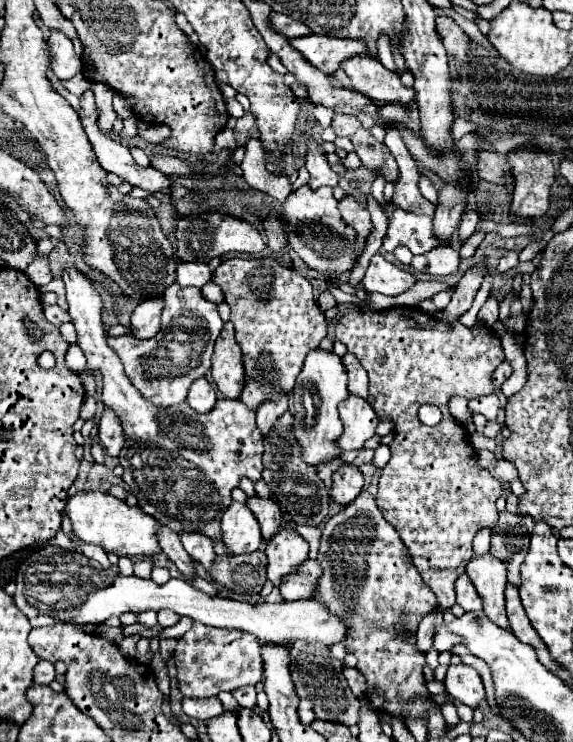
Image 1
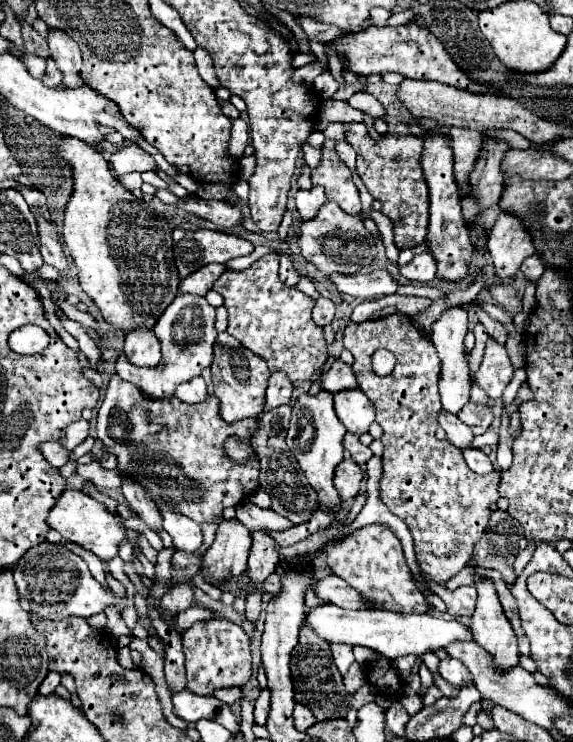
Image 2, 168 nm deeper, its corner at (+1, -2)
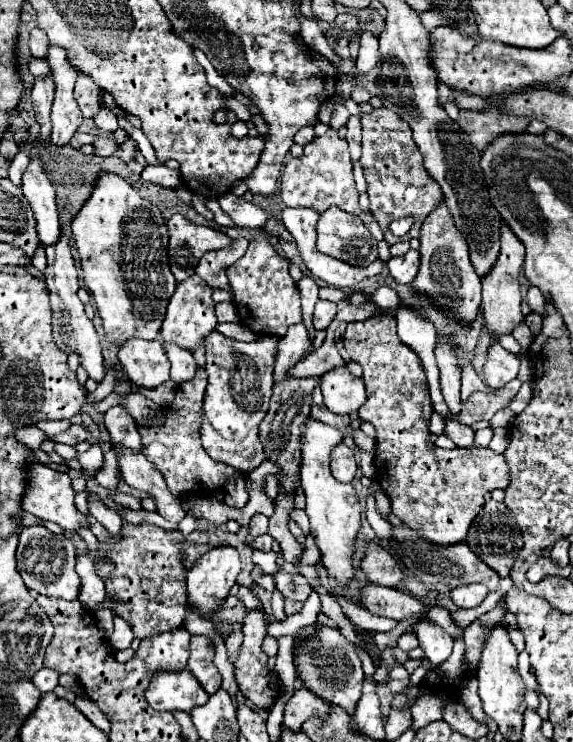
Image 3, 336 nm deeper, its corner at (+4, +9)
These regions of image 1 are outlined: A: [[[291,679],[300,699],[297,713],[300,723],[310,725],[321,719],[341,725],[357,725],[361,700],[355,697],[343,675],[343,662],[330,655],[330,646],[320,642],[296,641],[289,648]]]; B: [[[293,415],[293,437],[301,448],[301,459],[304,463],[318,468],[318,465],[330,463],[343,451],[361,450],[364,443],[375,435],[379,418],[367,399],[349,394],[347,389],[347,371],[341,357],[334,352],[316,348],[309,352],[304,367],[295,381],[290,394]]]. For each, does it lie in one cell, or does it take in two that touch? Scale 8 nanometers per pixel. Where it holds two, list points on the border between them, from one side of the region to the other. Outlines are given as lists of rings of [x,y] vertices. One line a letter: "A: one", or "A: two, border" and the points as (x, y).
A: two, border (300, 700), (308, 699), (310, 701), (316, 718)
B: two, border (349, 394), (337, 406), (338, 416), (342, 424), (341, 434), (336, 440), (339, 452)

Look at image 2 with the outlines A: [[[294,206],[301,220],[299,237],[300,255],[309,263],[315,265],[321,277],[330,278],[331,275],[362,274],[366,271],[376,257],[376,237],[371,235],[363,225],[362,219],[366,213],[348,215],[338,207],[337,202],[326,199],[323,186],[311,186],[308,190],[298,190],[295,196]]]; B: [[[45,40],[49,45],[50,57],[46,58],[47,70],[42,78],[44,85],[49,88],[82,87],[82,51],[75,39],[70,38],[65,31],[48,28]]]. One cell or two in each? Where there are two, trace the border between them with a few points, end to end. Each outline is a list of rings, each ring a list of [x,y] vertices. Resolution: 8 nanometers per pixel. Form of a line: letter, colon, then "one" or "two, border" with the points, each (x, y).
A: two, border (327, 200), (320, 205), (313, 216), (306, 220), (301, 220)
B: two, border (49, 57), (56, 63), (57, 68), (62, 74), (61, 86)

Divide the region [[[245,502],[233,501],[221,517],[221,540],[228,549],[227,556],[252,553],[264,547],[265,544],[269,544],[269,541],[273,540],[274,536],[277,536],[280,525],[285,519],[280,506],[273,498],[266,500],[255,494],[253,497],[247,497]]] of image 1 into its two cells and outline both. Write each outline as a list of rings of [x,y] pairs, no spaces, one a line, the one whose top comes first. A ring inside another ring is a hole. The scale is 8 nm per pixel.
[[[256,494],[253,497],[247,497],[245,502],[250,512],[254,513],[255,520],[258,521],[263,545],[269,544],[269,541],[277,536],[280,525],[285,519],[280,506],[273,498],[266,500]]]
[[[233,501],[224,511],[220,524],[227,556],[248,554],[264,547],[258,521],[245,503]]]

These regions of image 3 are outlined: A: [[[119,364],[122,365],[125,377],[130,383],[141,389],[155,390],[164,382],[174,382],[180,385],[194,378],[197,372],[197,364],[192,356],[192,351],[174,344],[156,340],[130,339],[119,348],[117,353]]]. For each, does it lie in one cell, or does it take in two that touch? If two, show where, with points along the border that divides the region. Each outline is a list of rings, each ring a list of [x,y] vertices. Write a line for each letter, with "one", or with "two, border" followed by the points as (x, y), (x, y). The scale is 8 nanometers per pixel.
A: two, border (162, 342), (163, 351), (170, 365), (170, 379)

